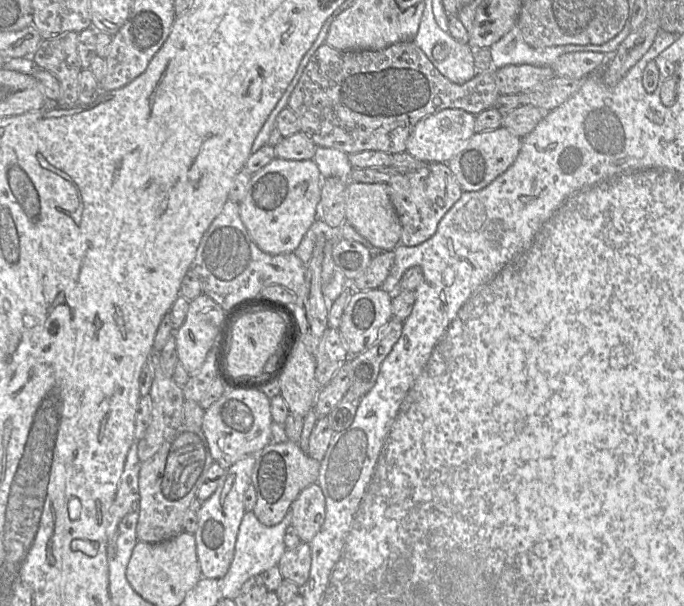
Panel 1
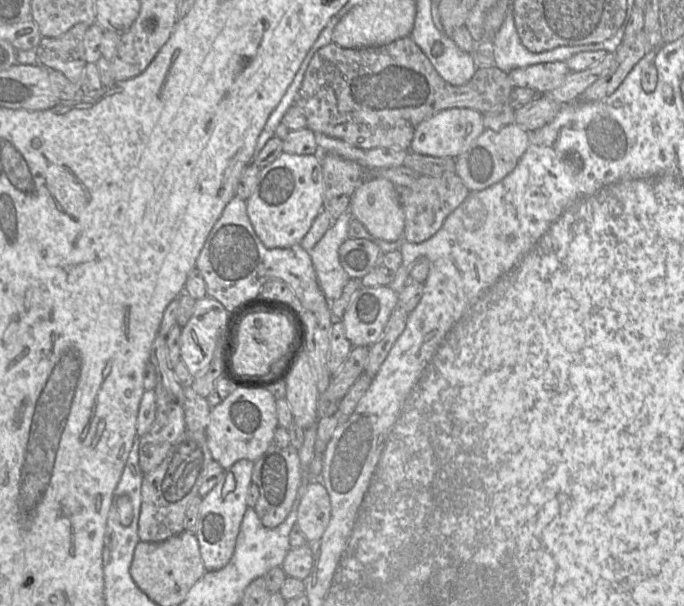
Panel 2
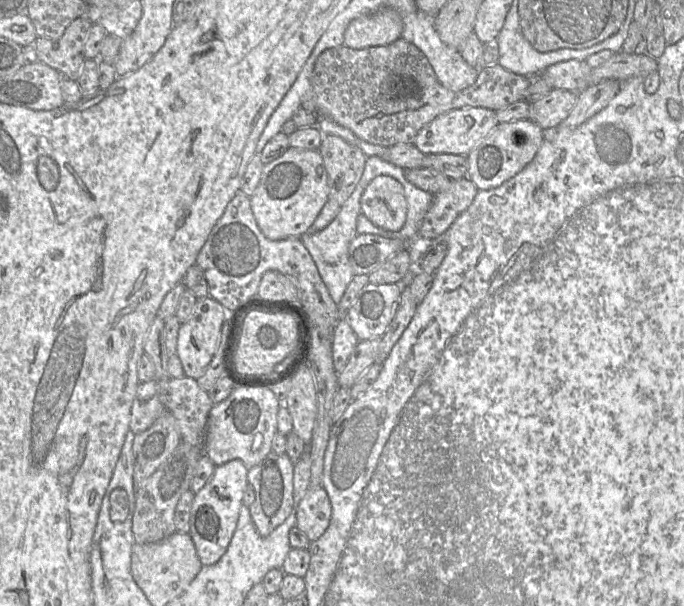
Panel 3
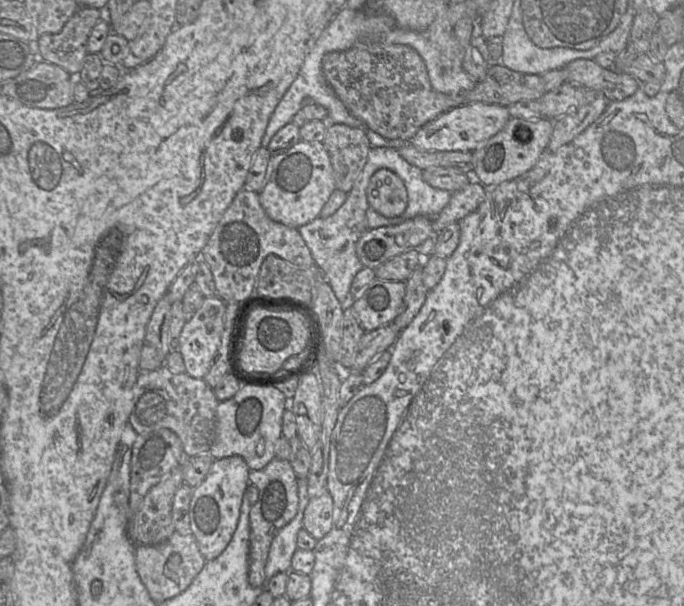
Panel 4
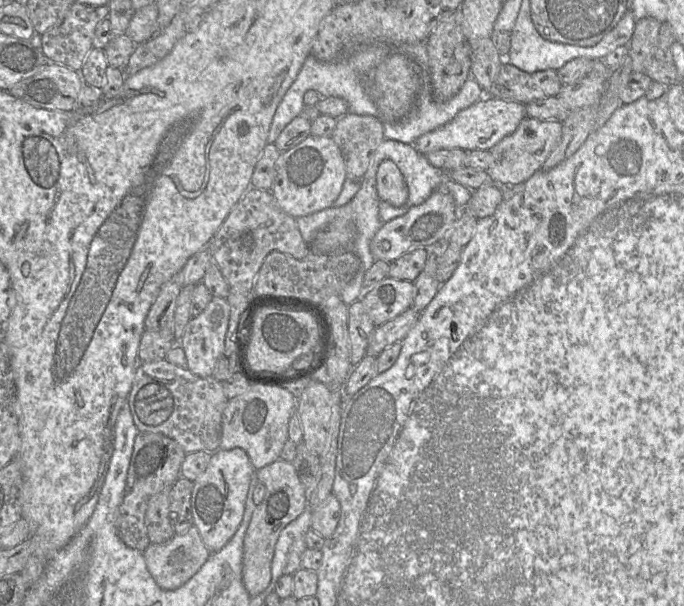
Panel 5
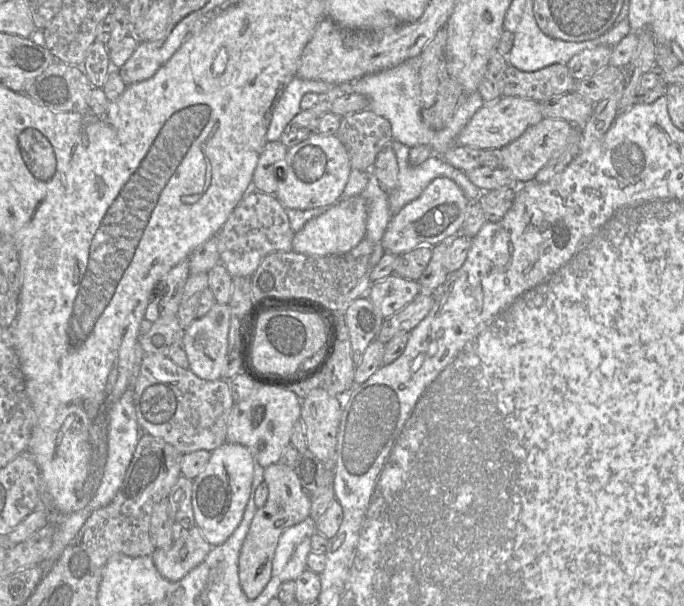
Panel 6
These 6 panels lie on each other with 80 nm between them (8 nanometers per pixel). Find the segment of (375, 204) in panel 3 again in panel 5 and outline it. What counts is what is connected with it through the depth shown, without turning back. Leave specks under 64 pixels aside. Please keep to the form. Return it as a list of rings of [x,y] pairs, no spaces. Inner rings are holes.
[[[392,160],[380,163],[376,174],[376,187],[380,200],[394,207],[404,205],[408,199],[405,179]]]

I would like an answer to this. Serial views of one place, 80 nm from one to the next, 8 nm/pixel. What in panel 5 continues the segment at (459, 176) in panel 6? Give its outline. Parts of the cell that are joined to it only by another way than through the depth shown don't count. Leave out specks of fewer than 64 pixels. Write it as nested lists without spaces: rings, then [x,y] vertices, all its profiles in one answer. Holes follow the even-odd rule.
[[[385,139],[379,145],[362,179],[368,172],[372,173],[373,170],[378,170],[380,163],[384,160],[392,160],[399,168],[408,187],[408,199],[406,203],[400,207],[394,207],[389,203],[380,200],[379,217],[382,223],[386,223],[396,217],[404,215],[411,207],[425,202],[432,193],[437,190],[451,195],[458,209],[463,209],[472,196],[472,190],[453,181],[449,175],[449,171],[444,171],[432,166],[426,156],[420,154],[415,149],[414,145],[405,144],[395,140]]]

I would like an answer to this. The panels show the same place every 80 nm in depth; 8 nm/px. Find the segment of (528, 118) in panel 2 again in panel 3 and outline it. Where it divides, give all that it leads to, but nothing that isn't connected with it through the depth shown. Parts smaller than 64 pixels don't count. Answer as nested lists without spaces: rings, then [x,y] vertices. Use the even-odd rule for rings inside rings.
[[[552,89],[549,94],[530,104],[529,120],[544,131],[554,130],[568,116],[578,101],[579,92]]]

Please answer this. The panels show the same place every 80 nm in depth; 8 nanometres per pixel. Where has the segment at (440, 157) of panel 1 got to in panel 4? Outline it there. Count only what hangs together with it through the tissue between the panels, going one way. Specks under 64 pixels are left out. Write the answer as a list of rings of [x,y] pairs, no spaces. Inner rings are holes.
[[[473,102],[450,109],[424,125],[411,139],[420,151],[472,152],[497,134],[510,119],[508,107]]]

